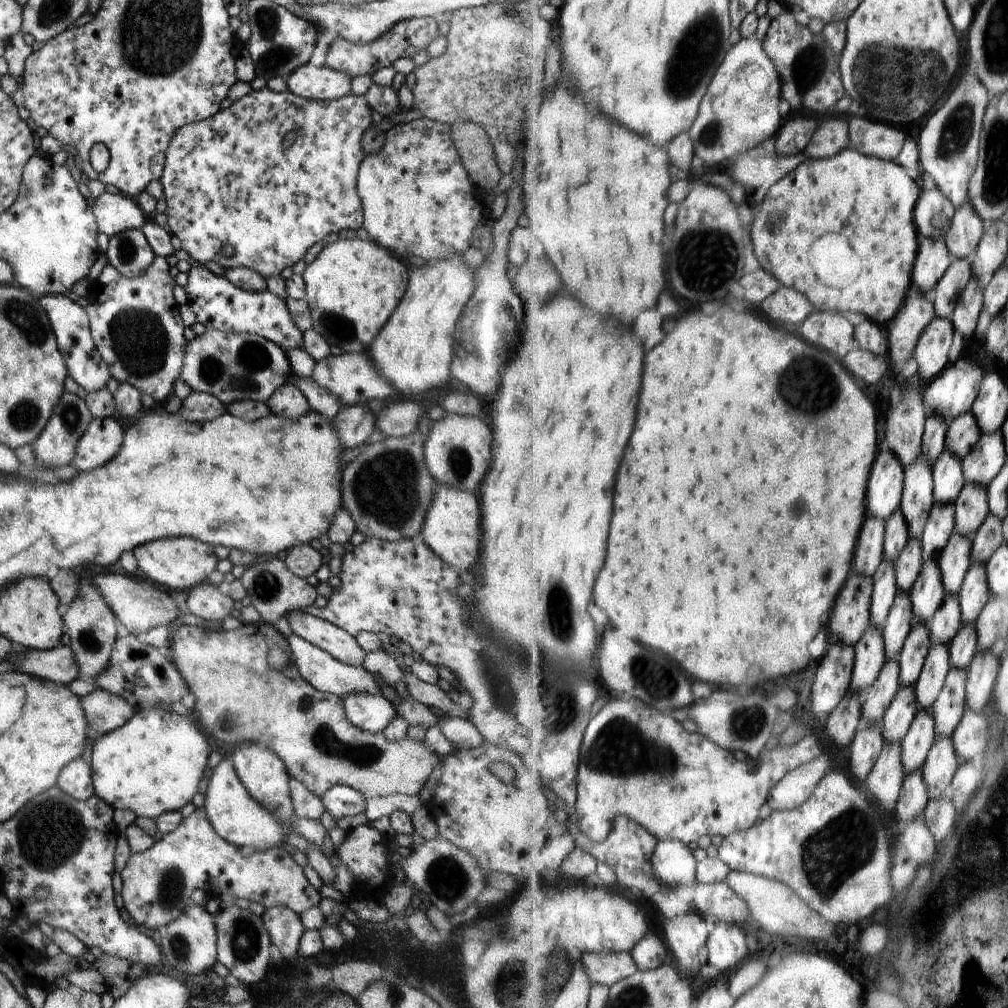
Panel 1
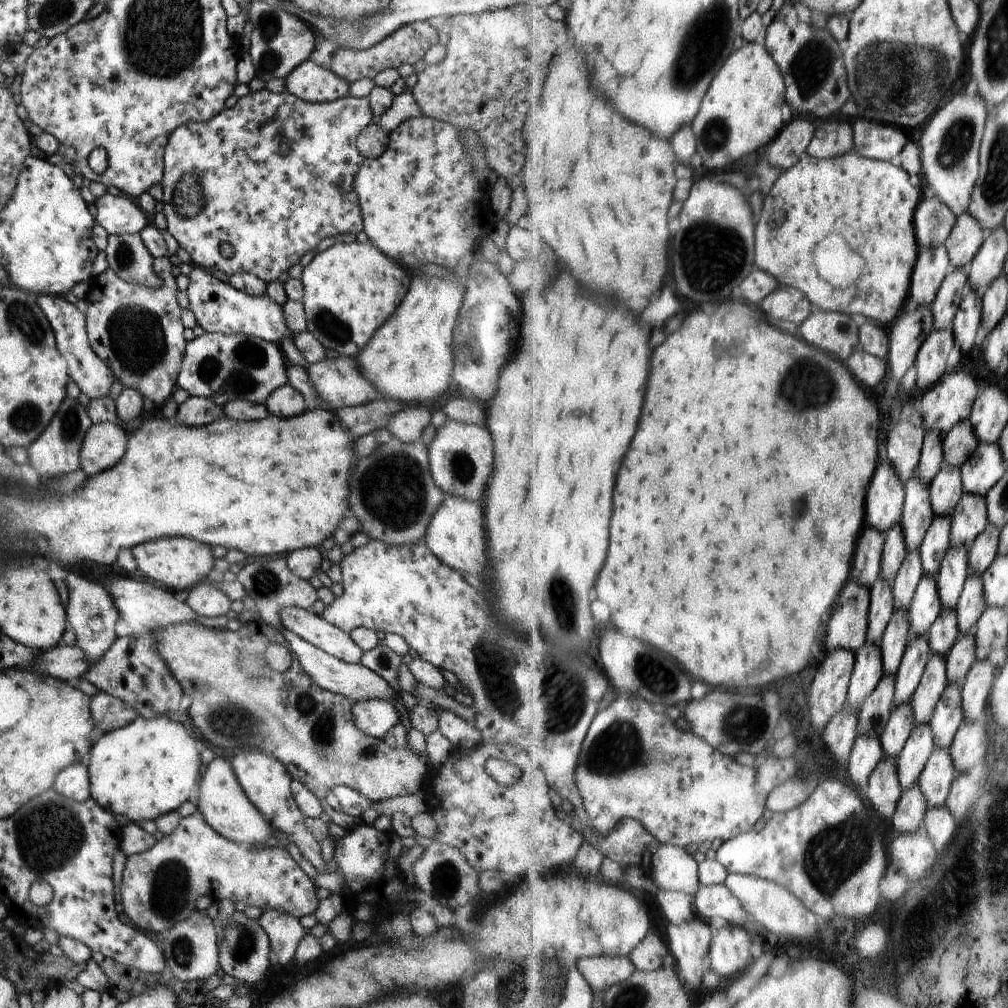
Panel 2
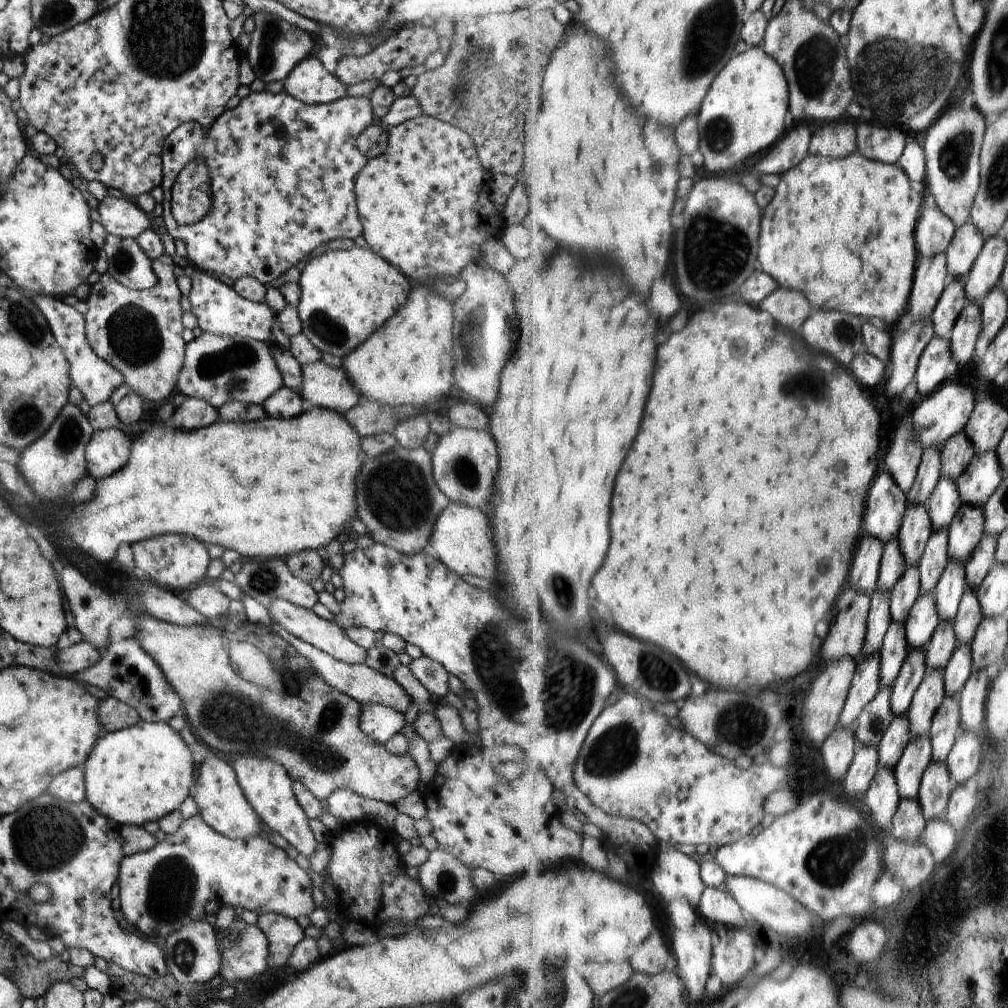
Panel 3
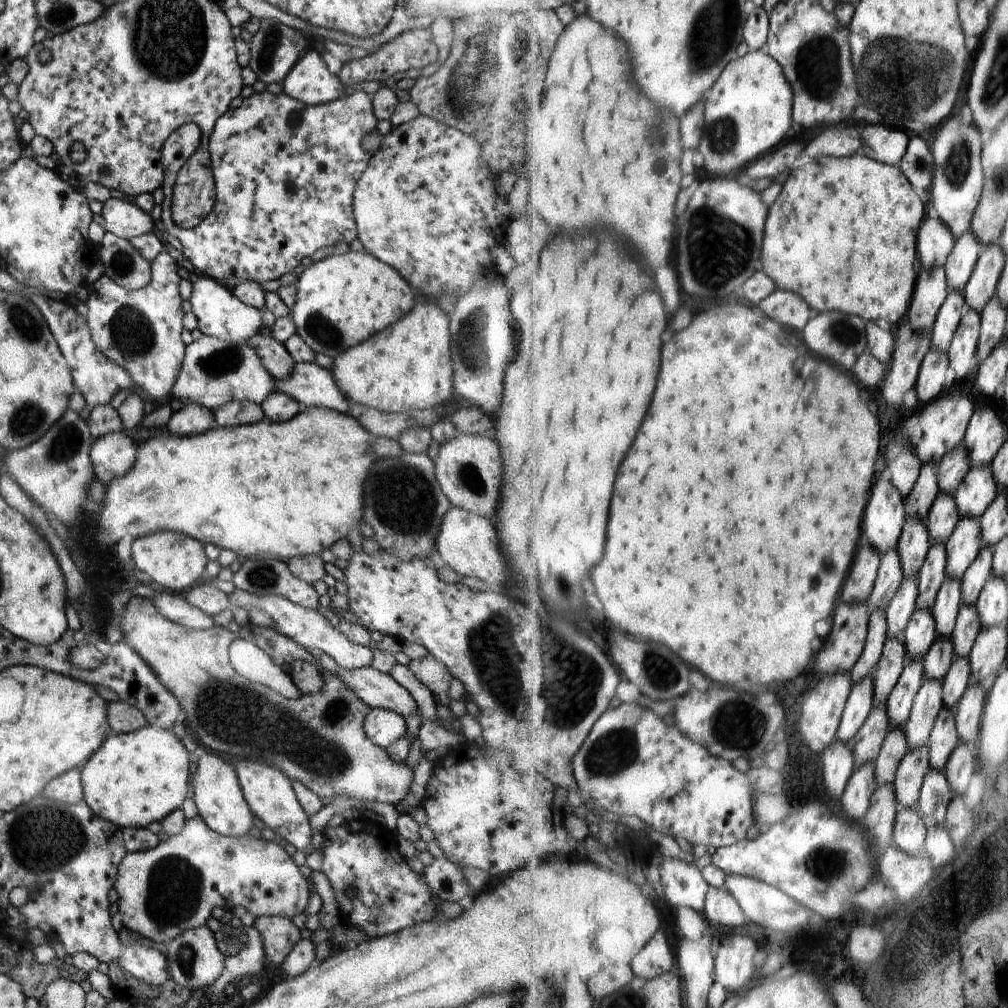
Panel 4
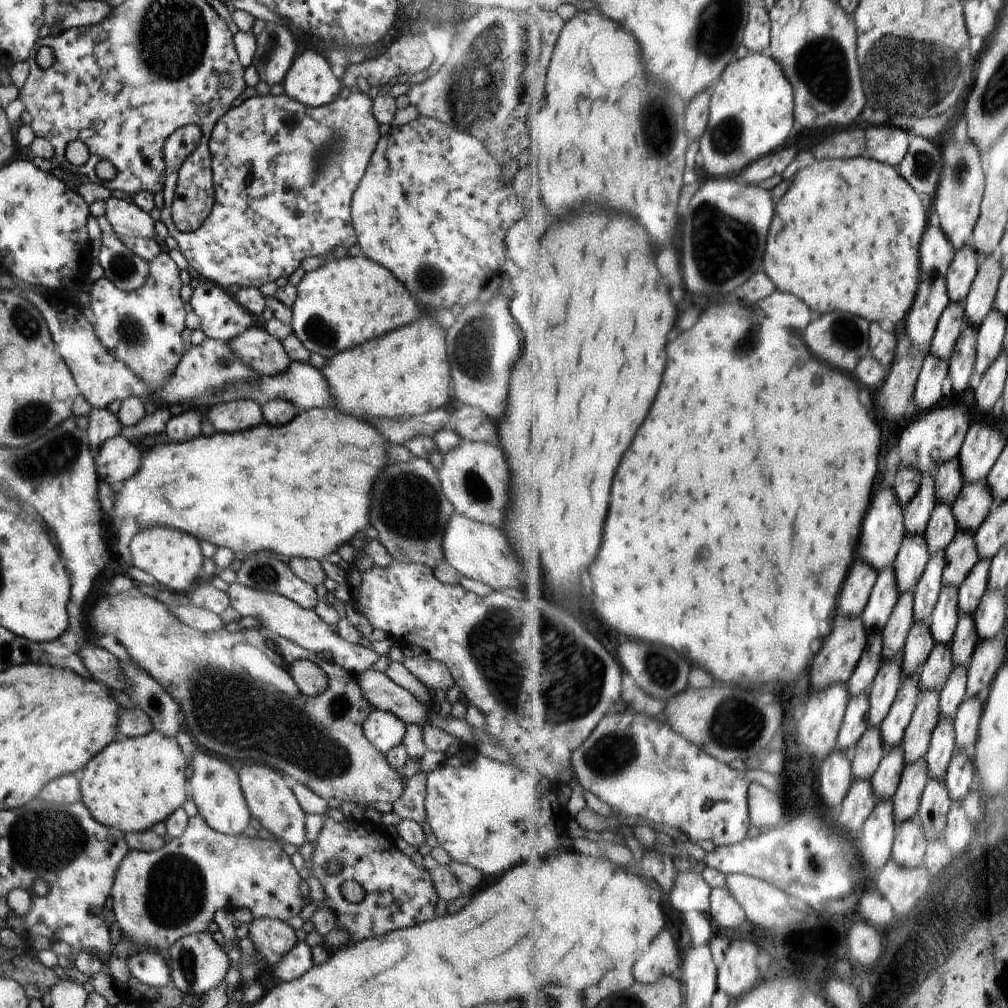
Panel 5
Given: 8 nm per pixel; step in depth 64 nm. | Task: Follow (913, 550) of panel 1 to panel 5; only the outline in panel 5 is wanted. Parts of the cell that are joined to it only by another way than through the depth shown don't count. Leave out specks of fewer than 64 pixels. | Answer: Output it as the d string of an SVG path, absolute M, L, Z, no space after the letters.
M901 592L900 602L883 632L886 659L898 661L904 658L908 637L917 622L915 600L915 592Z

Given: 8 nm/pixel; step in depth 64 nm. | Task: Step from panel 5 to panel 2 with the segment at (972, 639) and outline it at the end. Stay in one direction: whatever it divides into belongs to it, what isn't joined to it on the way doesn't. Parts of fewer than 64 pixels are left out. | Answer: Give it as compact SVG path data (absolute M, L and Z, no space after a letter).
M969 575L957 608L962 634L974 634L982 615L988 610L988 607L983 577Z

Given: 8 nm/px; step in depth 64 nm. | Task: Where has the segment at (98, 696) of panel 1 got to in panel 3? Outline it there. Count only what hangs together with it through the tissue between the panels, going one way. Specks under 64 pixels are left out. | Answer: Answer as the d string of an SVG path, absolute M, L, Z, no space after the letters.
M114 697L98 700L97 711L101 727L108 733L130 728L141 721L134 707Z

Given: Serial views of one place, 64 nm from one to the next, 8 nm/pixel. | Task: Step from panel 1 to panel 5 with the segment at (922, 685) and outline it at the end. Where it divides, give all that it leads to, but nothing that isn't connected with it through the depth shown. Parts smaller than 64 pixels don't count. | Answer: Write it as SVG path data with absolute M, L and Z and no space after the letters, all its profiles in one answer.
M941 690L927 693L920 691L917 709L903 742L908 767L922 759L928 760L927 756L932 748L933 736L942 717L941 692Z

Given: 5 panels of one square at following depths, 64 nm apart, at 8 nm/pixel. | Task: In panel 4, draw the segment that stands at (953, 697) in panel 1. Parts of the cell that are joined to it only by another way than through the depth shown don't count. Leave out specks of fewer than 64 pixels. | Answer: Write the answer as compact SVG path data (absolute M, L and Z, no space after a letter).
M945 706L938 717L929 742L932 770L946 772L952 753L960 743L957 712Z

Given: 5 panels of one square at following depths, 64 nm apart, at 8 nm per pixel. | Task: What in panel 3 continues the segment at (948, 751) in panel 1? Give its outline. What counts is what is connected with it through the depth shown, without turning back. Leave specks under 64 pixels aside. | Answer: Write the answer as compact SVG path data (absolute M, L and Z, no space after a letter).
M933 760L924 775L919 798L928 822L937 819L948 821L949 802L955 789L955 780L947 763L936 763Z

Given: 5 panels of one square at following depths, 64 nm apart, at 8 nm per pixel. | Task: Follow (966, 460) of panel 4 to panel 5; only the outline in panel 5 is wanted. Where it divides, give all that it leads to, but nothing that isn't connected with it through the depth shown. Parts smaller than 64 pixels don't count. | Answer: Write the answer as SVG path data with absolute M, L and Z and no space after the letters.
M961 456L955 461L943 464L935 473L939 504L948 504L953 508L967 483Z

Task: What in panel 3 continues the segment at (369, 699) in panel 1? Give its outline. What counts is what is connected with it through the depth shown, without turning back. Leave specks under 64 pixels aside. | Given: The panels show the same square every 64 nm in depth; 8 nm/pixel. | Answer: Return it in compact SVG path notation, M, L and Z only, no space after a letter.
M363 705L360 715L360 728L372 740L385 745L390 737L398 734L405 725L402 713L384 705Z

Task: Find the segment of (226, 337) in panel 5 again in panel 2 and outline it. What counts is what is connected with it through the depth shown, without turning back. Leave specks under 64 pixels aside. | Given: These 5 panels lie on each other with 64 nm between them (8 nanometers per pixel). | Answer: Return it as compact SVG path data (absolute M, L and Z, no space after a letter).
M193 265L188 278L189 287L186 291L189 300L188 308L194 313L198 324L206 333L248 335L278 346L281 346L282 336L293 338L294 334L288 330L282 316L282 307L267 294L263 297L250 297L235 289L230 283L214 277L210 270L196 265Z

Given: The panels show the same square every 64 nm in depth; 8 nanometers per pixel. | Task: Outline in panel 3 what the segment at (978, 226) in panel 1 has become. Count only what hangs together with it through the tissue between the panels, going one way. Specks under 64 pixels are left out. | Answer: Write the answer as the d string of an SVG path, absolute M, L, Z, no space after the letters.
M973 220L957 229L953 245L947 252L949 276L952 280L968 280L985 242L983 234Z

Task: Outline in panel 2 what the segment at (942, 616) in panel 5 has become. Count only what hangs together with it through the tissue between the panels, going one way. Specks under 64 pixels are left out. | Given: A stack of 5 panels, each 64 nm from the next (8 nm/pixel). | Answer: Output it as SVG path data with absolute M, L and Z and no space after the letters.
M953 544L937 578L940 598L946 609L956 611L970 575L969 550Z

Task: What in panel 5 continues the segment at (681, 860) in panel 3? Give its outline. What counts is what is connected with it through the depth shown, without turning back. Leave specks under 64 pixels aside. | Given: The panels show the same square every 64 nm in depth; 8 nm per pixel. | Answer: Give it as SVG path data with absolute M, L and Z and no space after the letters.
M690 868L688 873L678 875L676 888L671 892L670 898L674 907L683 912L694 910L710 918L712 912L711 896L713 888L704 878L704 875L695 873Z

